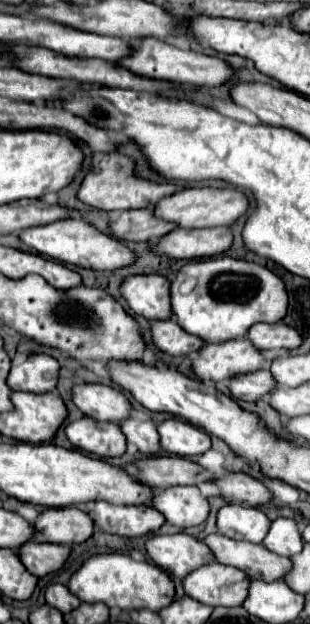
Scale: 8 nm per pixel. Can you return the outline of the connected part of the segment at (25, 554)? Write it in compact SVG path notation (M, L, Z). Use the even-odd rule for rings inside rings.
M28 540L16 548L16 554L30 574L46 576L62 568L70 554L70 548L66 544L38 544L34 540Z

